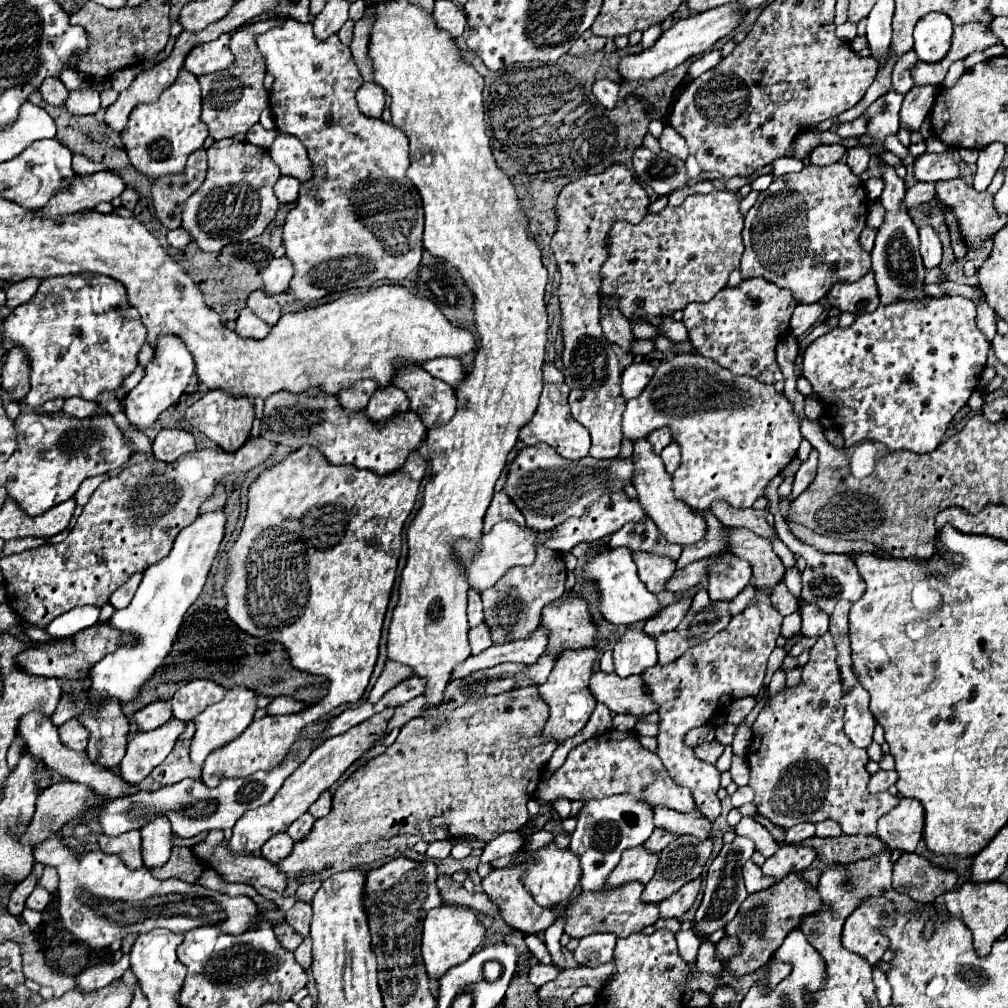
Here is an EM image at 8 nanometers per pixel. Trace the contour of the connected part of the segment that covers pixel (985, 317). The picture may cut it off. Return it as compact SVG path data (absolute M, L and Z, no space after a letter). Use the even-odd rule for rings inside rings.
M975 285L975 291L977 291L977 295L979 295L979 303L977 303L977 327L979 327L979 331L989 339L989 341L993 341L993 337L995 337L995 311L987 305L987 301L985 301L985 293L981 291L981 287L977 287Z

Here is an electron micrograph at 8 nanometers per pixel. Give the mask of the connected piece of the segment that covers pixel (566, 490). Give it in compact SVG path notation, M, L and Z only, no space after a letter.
M537 443L533 447L523 447L513 463L509 465L509 477L505 491L511 501L525 515L527 527L537 527L537 531L547 531L571 517L581 517L585 507L597 501L605 493L623 491L625 485L633 483L635 459L615 457L615 459L565 459L553 447Z

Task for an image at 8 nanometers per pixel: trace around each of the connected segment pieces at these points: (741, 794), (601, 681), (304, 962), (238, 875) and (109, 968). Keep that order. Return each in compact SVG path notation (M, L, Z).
M747 785L739 787L739 789L731 795L731 803L733 807L741 807L741 805L751 803L751 801L753 801L753 789L747 787Z
M595 671L591 675L589 689L593 697L607 705L613 713L631 713L635 717L655 711L653 703L645 699L645 689L641 683L641 677L619 677L617 673L603 673Z
M305 937L303 939L303 943L295 949L295 959L297 959L297 963L307 971L309 967L311 967L311 939L309 937Z
M225 845L213 853L211 865L225 881L247 883L257 889L257 893L279 901L285 889L285 873L281 873L273 863L255 855L229 855Z
M123 955L119 963L105 963L85 969L81 975L77 975L77 987L79 991L97 991L107 987L113 979L121 979L123 971L129 967L129 955Z

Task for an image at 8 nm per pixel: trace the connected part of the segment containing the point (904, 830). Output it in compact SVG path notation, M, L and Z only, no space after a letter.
M901 797L899 803L877 821L877 837L891 849L913 853L923 833L923 811L915 799Z

